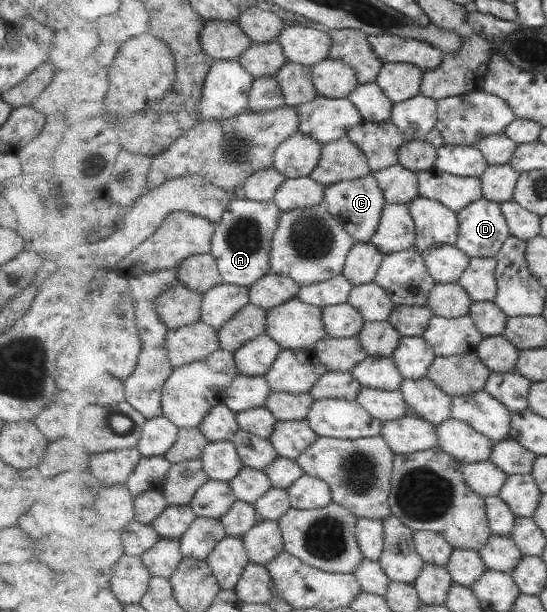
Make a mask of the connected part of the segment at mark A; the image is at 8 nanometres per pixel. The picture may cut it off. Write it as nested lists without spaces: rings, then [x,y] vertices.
[[[239,196],[230,203],[225,216],[217,223],[211,248],[225,283],[250,288],[271,273],[270,252],[281,213],[275,201],[260,202]]]

